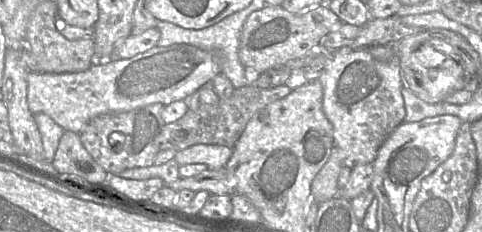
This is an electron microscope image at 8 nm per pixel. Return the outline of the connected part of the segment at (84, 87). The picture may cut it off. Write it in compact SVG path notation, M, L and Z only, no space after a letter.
M190 44L156 46L131 58L112 57L111 61L96 61L87 70L75 73L29 72L27 75L27 103L32 114L45 113L64 131L80 134L95 117L108 113L121 113L154 103L164 106L197 91L221 72L220 64L214 53Z

